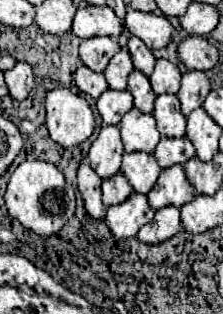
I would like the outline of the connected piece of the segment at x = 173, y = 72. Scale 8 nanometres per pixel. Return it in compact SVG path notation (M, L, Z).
M159 59L155 63L153 75L149 77L149 83L151 83L155 95L177 93L179 91L179 83L181 83L181 73L179 73L179 69L171 61Z

